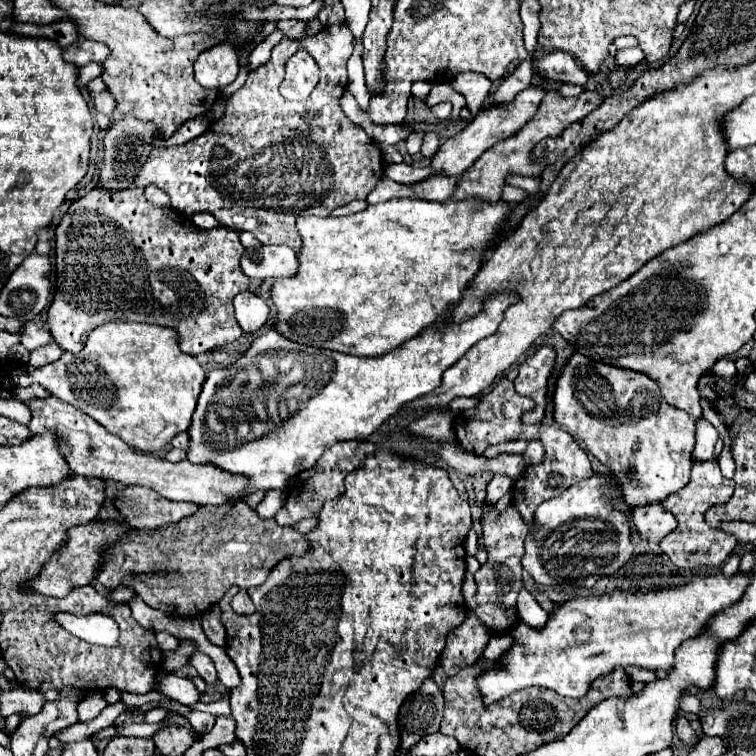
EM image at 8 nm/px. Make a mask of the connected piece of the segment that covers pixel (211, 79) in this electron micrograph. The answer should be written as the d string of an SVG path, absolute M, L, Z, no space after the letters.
M221 43L199 53L195 61L195 79L207 89L223 89L239 75L239 57L229 43Z

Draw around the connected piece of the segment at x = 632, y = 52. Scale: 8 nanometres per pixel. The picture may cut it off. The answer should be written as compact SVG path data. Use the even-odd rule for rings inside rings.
M639 47L619 51L615 59L617 59L617 65L623 65L623 67L627 67L627 65L645 65L647 63L645 53Z

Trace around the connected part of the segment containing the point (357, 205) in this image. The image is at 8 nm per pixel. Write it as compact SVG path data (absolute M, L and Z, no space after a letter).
M354 200L349 204L342 206L341 209L335 209L331 215L333 217L341 217L341 215L349 215L349 213L357 213L363 211L367 207L367 201Z

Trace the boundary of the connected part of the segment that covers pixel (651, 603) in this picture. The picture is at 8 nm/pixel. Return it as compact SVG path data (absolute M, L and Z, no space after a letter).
M739 571L731 577L723 573L693 575L685 585L655 591L625 591L615 589L605 595L573 597L559 603L541 629L533 629L519 621L511 631L513 645L493 661L489 671L483 671L475 683L483 705L493 705L503 697L539 685L553 689L563 697L583 697L589 685L615 671L617 667L635 665L649 671L671 671L675 651L681 643L699 637L707 621L725 607L739 603L749 587L751 571Z

